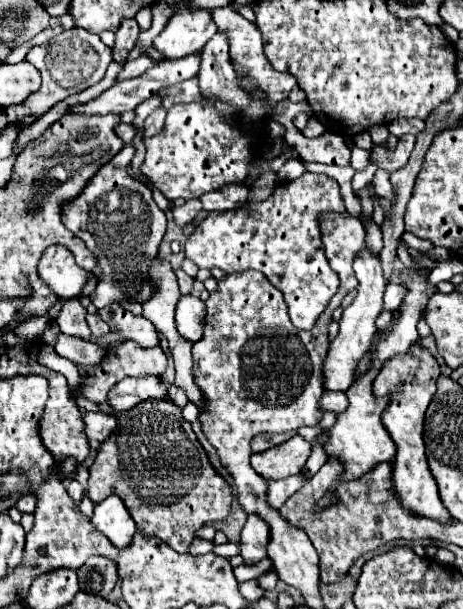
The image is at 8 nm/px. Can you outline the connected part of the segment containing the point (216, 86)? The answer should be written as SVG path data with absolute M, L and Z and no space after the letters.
M217 32L201 52L199 86L203 94L213 94L225 98L225 102L245 108L249 106L247 94L237 88L237 74L229 60L229 40L225 34Z

